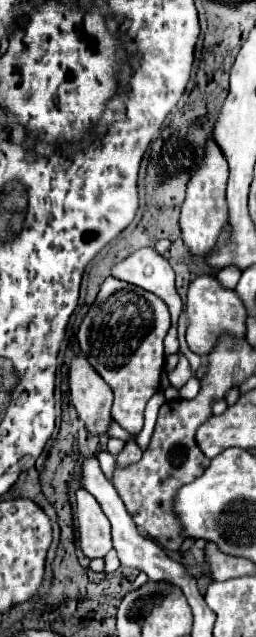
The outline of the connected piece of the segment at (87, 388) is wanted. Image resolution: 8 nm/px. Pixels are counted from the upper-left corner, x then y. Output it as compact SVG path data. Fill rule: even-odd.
M82 355L70 363L68 385L72 405L76 407L86 429L90 433L106 433L112 421L112 391Z

